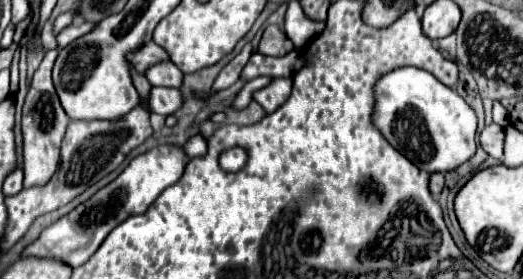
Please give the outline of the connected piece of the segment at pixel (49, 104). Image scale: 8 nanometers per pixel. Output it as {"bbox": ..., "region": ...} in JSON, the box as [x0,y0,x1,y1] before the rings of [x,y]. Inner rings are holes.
{"bbox":[23,50,69,188],"region":[[[47,50],[41,66],[37,68],[37,72],[33,74],[33,82],[29,86],[27,92],[27,100],[23,106],[23,140],[25,140],[25,148],[23,148],[23,158],[25,158],[25,188],[37,186],[37,184],[45,184],[57,170],[59,166],[59,146],[61,140],[65,136],[65,128],[69,124],[67,114],[63,112],[59,98],[55,94],[53,82],[51,82],[51,70],[53,70],[53,62],[57,58],[57,50]]]}

